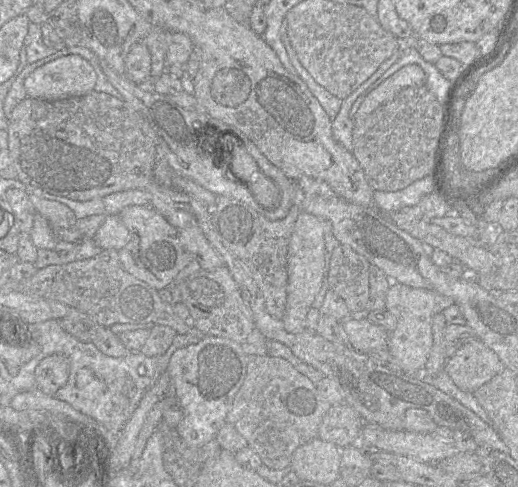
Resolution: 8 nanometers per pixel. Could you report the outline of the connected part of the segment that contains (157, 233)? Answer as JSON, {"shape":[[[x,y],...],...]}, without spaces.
{"shape":[[[128,206],[118,216],[130,232],[130,241],[118,250],[121,265],[128,273],[154,289],[167,287],[179,271],[193,260],[182,247],[178,230],[151,206]]]}

